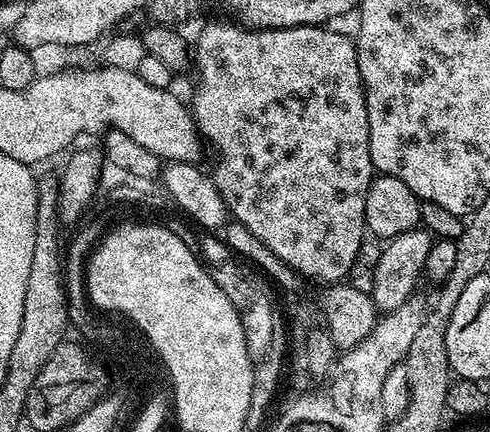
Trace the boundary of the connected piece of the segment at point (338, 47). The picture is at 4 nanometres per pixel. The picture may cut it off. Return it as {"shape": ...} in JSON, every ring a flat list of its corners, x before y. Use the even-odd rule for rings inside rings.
{"shape":[[227,20,227,21,228,21,228,22,212,22,212,23,210,23,210,24,209,24,209,26,208,26,208,27,206,27,206,28,205,28,205,30,204,30,204,31,202,31,202,32,201,32,201,34,200,34,200,35,198,35,198,36,197,36,197,38,196,38,196,42,195,42,195,38,194,38,194,70,195,70,195,66,196,66,196,87,194,87,194,88,193,88,193,90,192,90,192,102,191,102,191,101,190,101,190,109,191,109,191,112,192,112,192,118,193,118,193,119,194,119,194,121,195,121,195,122,196,122,196,129,197,129,197,130,199,130,199,131,200,131,200,136,201,136,201,139,203,139,203,141,204,141,204,142,205,142,205,143,207,143,207,145,208,145,208,142,209,142,209,144,210,144,210,145,212,145,212,146,217,146,217,150,216,150,216,167,214,167,214,168,213,168,213,170,210,170,210,177,211,177,211,179,212,179,212,183,214,183,214,185,216,185,216,187,217,187,217,188,218,188,218,192,219,192,219,193,220,193,220,195,221,195,221,196,222,196,222,200,223,200,223,201,224,201,224,205,225,205,225,206,227,206,227,207,228,207,228,213,229,213,229,215,231,215,231,217,232,217,232,218,233,218,233,219,235,219,235,221,237,221,237,222,241,222,241,224,243,224,243,225,245,225,245,226,246,226,246,228,248,228,248,229,249,229,249,231,250,231,250,232,252,232,252,233,253,233,253,234,254,234,254,236,256,236,256,237,257,237,257,238,258,238,258,240,260,240,260,241,261,241,261,242,262,242,262,244,266,244,266,246,267,246,267,247,268,247,268,248,270,248,270,250,271,250,271,251,272,251,272,252,274,252,274,254,275,254,275,255,276,255,276,256,278,256,278,257,280,257,280,258,281,258,281,260,282,260,282,261,284,261,284,262,285,262,285,264,286,264,286,265,288,265,288,266,289,266,289,267,290,267,290,268,292,268,292,269,294,269,294,270,296,270,296,271,297,271,297,273,299,273,299,274,300,274,300,276,301,276,301,278,302,278,302,279,304,279,304,280,307,280,307,281,308,281,308,282,309,282,309,283,310,283,310,281,312,281,312,282,324,282,324,283,323,283,323,284,337,284,337,283,343,283,343,282,344,282,344,281,345,281,345,279,347,279,347,276,348,276,348,273,349,273,349,272,350,272,350,268,351,268,351,267,352,267,352,265,353,265,353,264,354,264,354,256,356,256,356,255,357,255,357,254,358,254,358,248,359,248,359,247,360,247,360,243,361,243,361,242,363,242,363,241,364,241,364,239,365,239,365,237,366,237,366,227,365,227,365,225,364,225,364,213,365,213,365,212,366,212,366,192,367,192,367,191,368,191,368,189,369,189,369,188,370,188,370,184,371,184,371,183,372,183,372,179,373,179,373,177,374,177,374,171,373,171,373,169,372,169,372,161,371,161,371,160,370,160,370,120,369,120,369,119,368,119,368,113,367,113,367,112,366,112,366,96,365,96,365,95,364,95,364,85,363,85,363,84,362,84,362,76,361,76,361,75,360,75,360,73,359,73,359,72,358,72,358,56,357,56,357,55,356,55,356,44,355,44,355,41,353,41,353,39,352,39,352,38,351,38,351,37,349,37,349,35,348,35,348,38,347,38,347,36,346,36,346,35,344,35,344,34,339,34,339,32,338,32,338,31,336,31,336,30,328,30,328,29,332,29,332,28,325,28,325,27,324,27,324,26,295,26,295,27,294,27,294,28,278,28,278,29,277,29,277,30,253,30,253,29,251,29,251,28,249,28,249,27,247,27,247,26,242,26,242,25,239,25,239,24,237,24,237,23,236,23,236,22,235,22,235,21,232,21,232,20]]}

